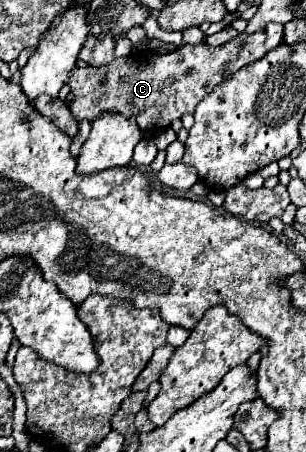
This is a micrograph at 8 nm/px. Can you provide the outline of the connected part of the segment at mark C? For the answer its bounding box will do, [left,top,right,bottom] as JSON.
[67,28,267,134]

